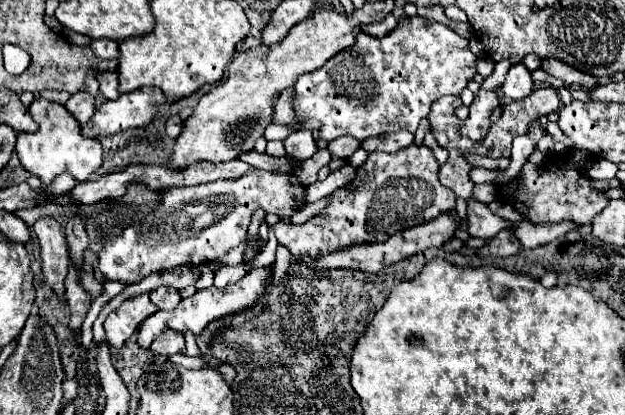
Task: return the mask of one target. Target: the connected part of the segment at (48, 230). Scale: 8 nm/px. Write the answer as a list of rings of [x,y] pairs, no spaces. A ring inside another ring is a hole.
[[[41,217],[33,223],[33,231],[41,243],[41,259],[43,259],[43,279],[45,285],[51,287],[59,299],[65,295],[63,279],[69,269],[69,255],[65,245],[65,235],[61,225],[53,217]]]

